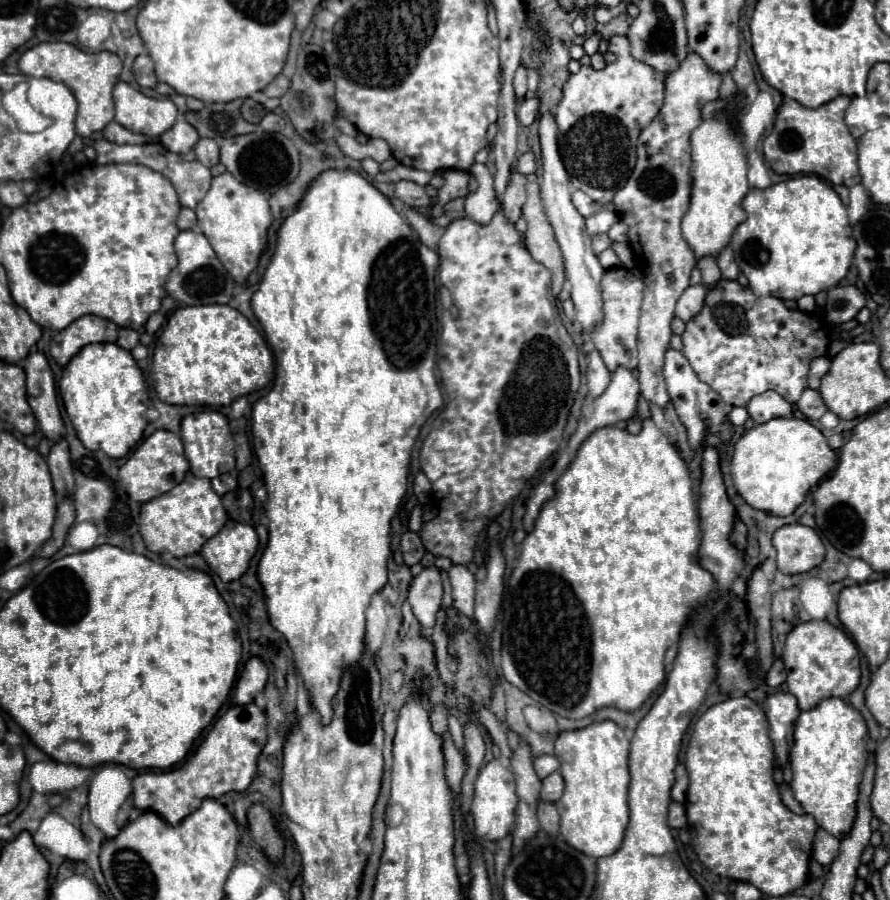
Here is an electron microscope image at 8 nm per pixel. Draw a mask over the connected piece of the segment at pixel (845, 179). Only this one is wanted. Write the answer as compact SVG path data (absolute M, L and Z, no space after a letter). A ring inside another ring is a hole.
M840 96L816 110L788 100L778 108L774 130L764 138L764 156L776 174L818 174L830 184L854 186L860 182L856 164L856 140L844 124L848 96Z

